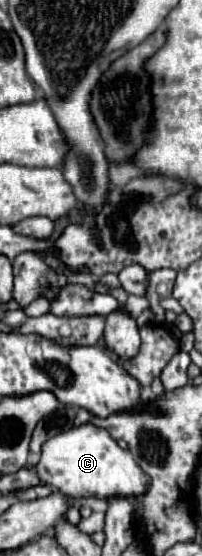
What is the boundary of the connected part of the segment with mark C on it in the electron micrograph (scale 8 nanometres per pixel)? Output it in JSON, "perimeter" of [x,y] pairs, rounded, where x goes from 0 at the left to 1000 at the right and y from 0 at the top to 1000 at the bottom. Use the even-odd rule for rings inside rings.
{"perimeter":[[[455,761],[396,764],[396,768],[356,768],[347,775],[327,775],[327,782],[267,782],[257,790],[238,790],[208,800],[208,822],[188,833],[188,854],[198,865],[287,879],[297,887],[356,894],[356,897],[436,897],[436,894],[475,894],[475,897],[554,897],[554,894],[683,894],[713,890],[743,879],[743,858],[693,844],[693,836],[663,829],[644,808],[594,808],[594,800],[545,786],[545,779],[525,772],[465,768]]]}

